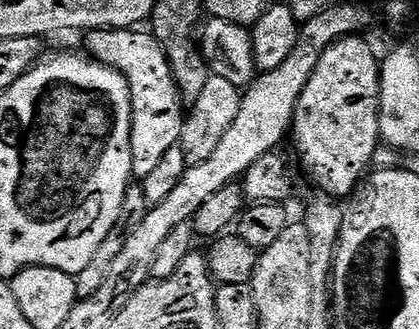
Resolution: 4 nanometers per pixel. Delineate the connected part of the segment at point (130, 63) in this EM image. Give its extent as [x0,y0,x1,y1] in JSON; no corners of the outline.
[82,28,185,182]

